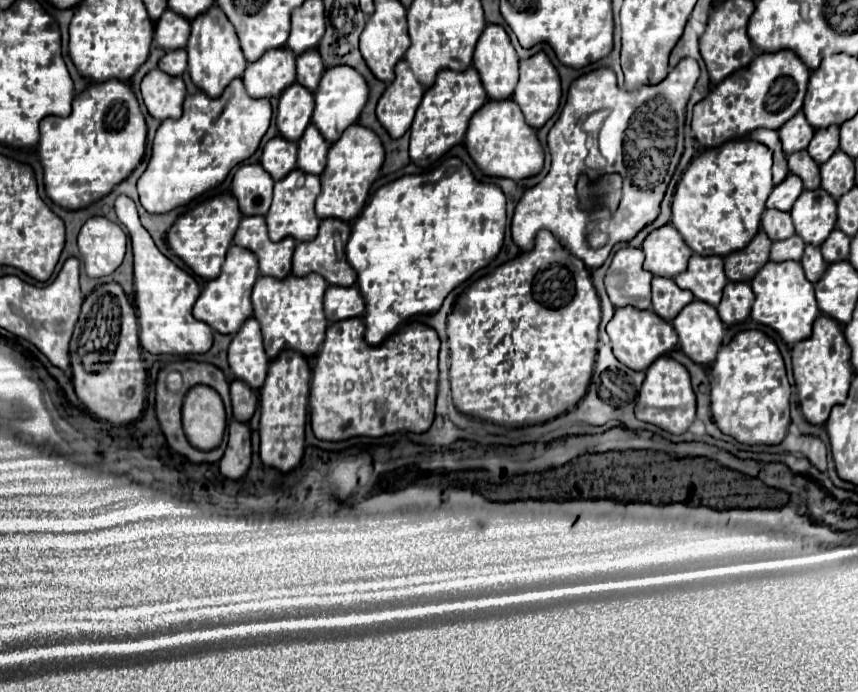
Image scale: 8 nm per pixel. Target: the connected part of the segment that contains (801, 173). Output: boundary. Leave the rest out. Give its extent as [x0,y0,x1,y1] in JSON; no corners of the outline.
[787,150,821,190]

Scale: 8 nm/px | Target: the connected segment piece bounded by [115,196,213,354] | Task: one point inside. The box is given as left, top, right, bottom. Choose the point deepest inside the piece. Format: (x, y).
(164, 294)

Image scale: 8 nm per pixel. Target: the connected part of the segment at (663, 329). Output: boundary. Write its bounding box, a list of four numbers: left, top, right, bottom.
[607,306,677,370]

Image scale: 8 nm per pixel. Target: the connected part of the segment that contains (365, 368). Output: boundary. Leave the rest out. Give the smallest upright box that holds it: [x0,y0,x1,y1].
[309,318,440,440]

